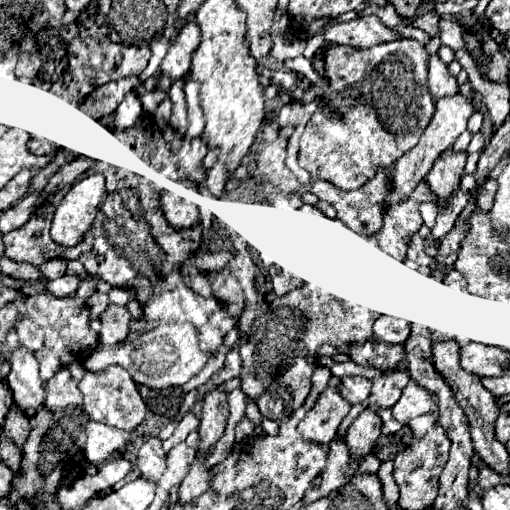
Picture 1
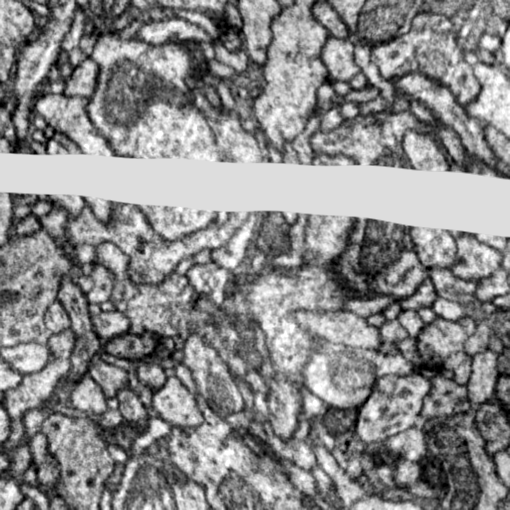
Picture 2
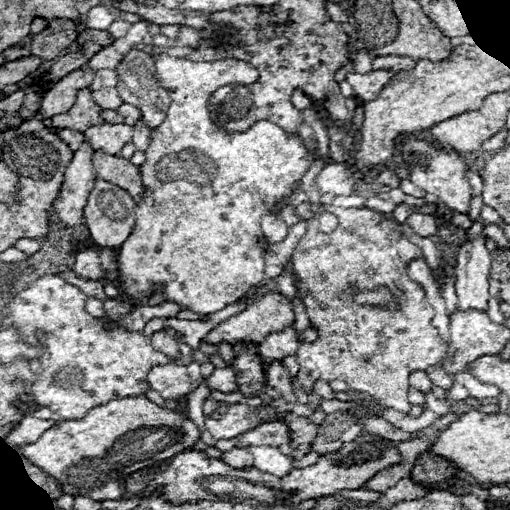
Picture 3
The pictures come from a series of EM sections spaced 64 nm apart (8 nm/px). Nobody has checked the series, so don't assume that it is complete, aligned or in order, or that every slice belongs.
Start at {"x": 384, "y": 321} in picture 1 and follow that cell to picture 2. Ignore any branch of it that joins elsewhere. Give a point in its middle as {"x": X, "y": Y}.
{"x": 108, "y": 324}

